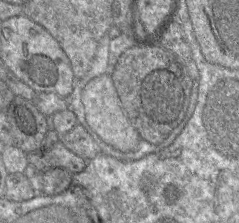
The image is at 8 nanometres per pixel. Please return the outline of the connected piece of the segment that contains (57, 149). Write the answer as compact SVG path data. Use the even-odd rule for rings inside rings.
M61 139L50 148L43 147L27 153L27 160L30 165L41 172L50 168L64 168L73 174L81 172L89 161L70 151Z

